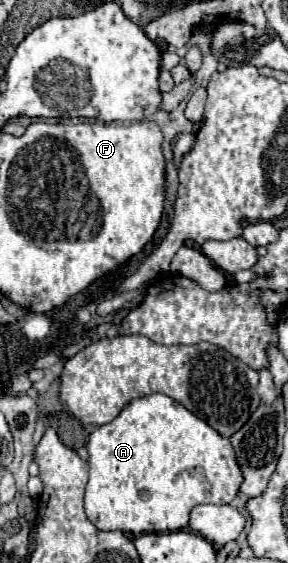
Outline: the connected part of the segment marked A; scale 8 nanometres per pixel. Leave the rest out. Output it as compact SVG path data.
M152 393L140 399L132 399L124 405L120 415L90 433L88 443L88 485L84 495L84 509L88 519L102 531L124 531L132 537L142 533L178 531L188 527L188 515L198 503L226 505L230 503L242 483L236 455L226 437L214 431L208 423L190 413L182 403Z

